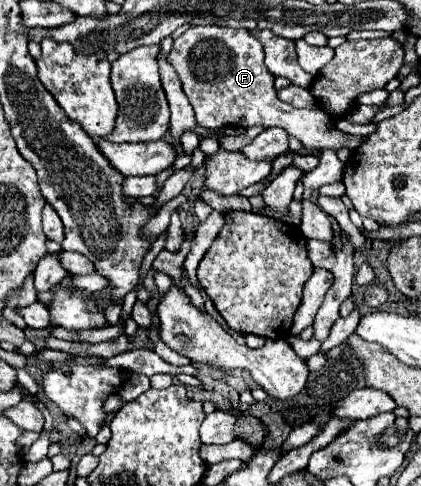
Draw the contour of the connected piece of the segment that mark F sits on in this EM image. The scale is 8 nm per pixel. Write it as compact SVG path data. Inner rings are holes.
M191 26L173 42L167 62L179 74L183 92L195 110L195 118L205 128L223 126L279 126L297 138L305 148L349 148L355 152L365 144L363 136L353 136L329 126L327 112L299 110L283 104L273 86L273 74L263 64L263 46L249 30L229 26Z

